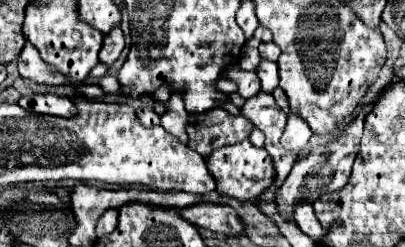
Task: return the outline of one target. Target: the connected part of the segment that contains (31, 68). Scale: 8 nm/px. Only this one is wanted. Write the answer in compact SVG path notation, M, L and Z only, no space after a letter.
M26 40L24 49L18 57L18 71L24 79L30 79L34 83L50 83L50 85L66 85L64 75L56 75L50 67L44 67L38 51L32 47L32 43Z

